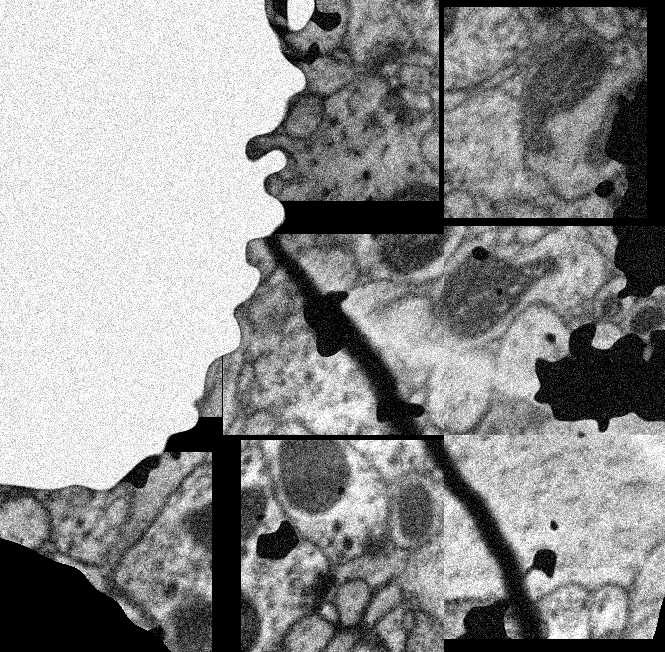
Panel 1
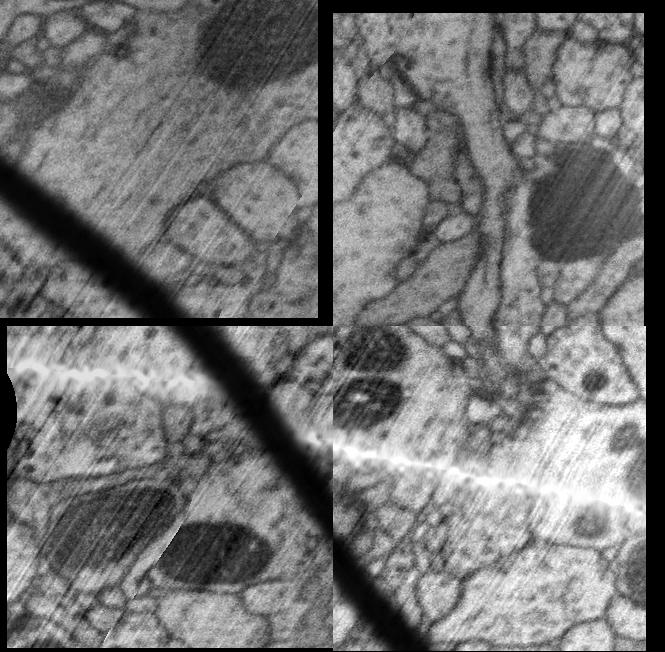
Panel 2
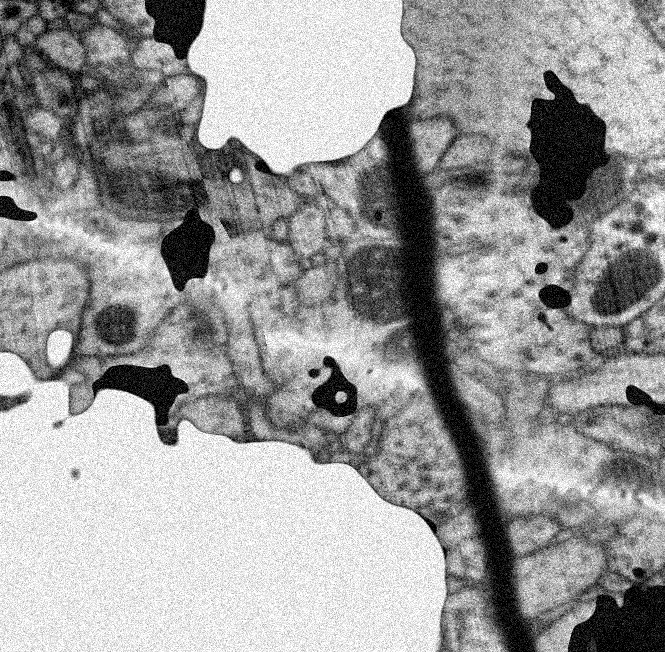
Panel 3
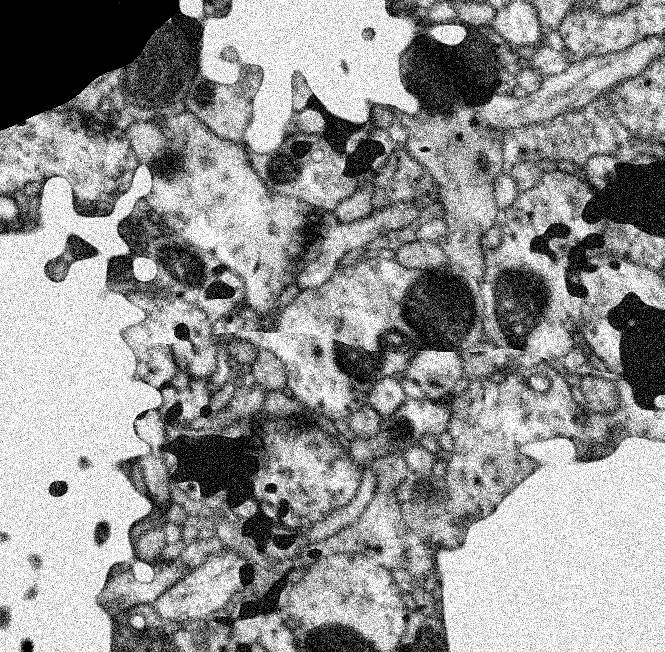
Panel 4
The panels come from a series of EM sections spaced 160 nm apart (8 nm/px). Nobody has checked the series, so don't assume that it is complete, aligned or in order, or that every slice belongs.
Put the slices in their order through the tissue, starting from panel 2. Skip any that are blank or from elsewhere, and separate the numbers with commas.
2, 4, 3, 1

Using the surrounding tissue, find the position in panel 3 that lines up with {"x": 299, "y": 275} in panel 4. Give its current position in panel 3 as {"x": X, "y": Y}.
{"x": 234, "y": 350}

